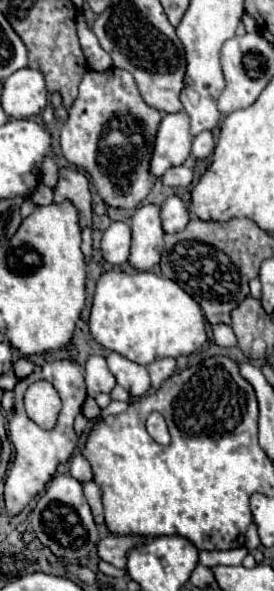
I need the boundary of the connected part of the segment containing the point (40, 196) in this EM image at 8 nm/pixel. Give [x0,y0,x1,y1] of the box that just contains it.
[31,183,53,205]

